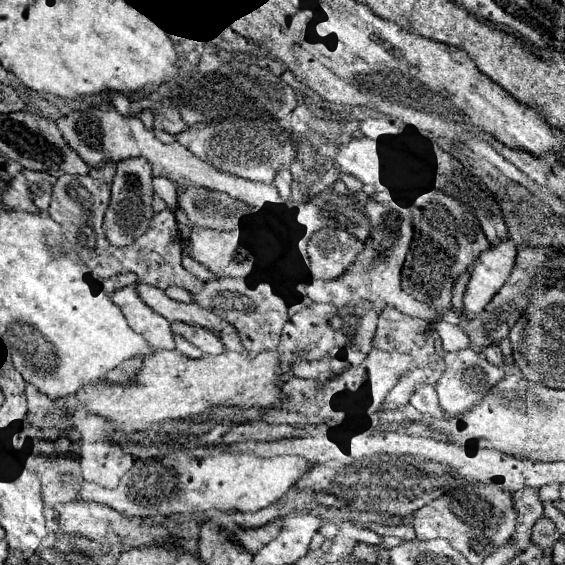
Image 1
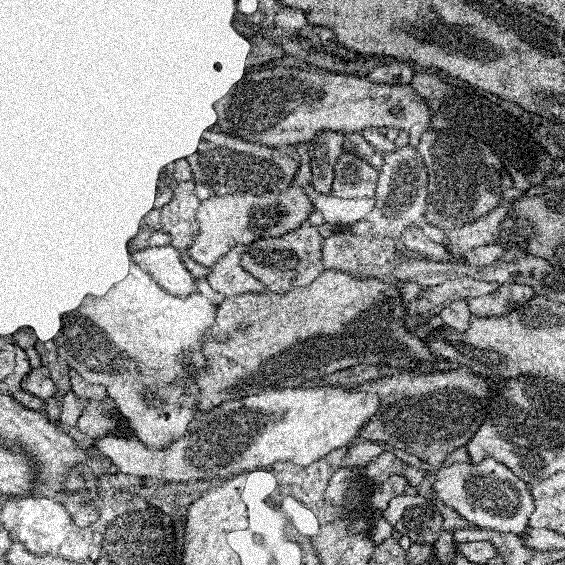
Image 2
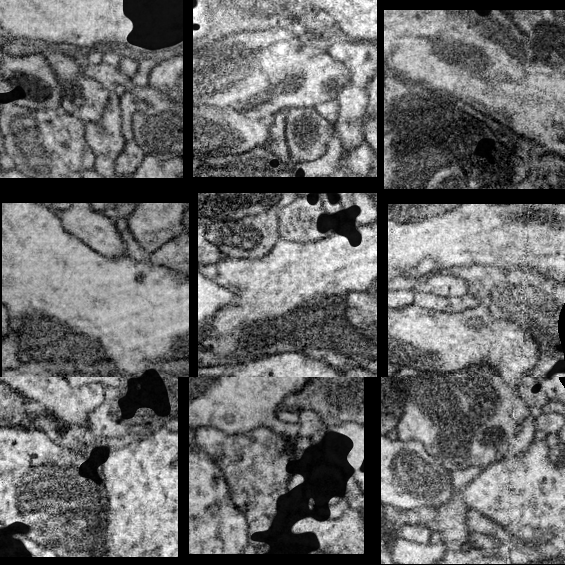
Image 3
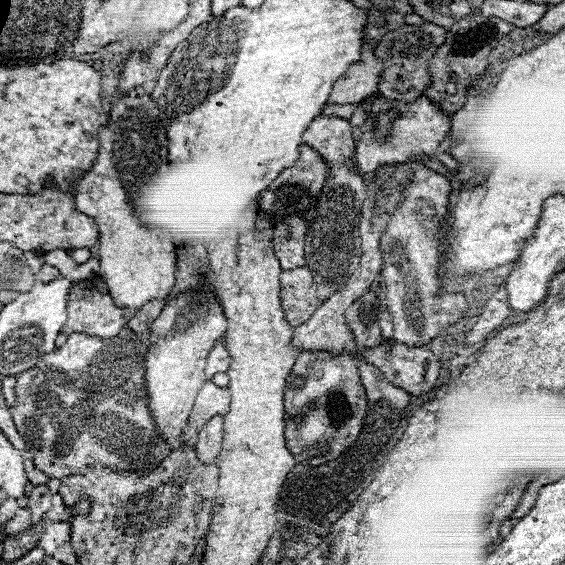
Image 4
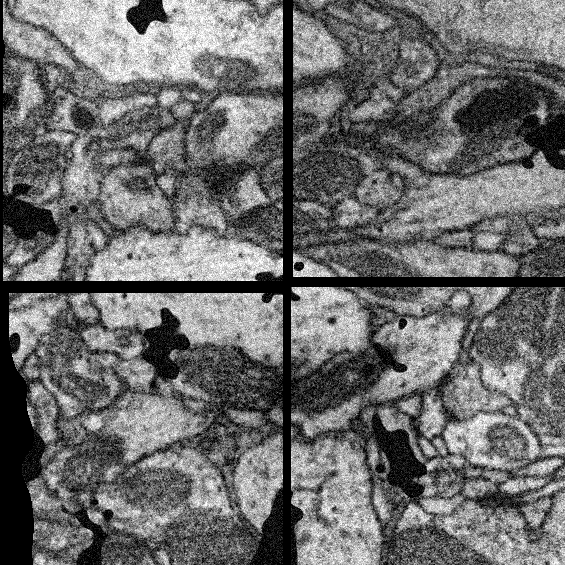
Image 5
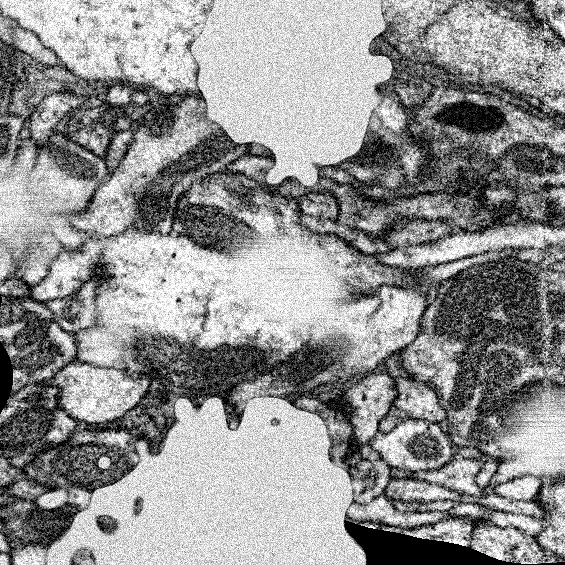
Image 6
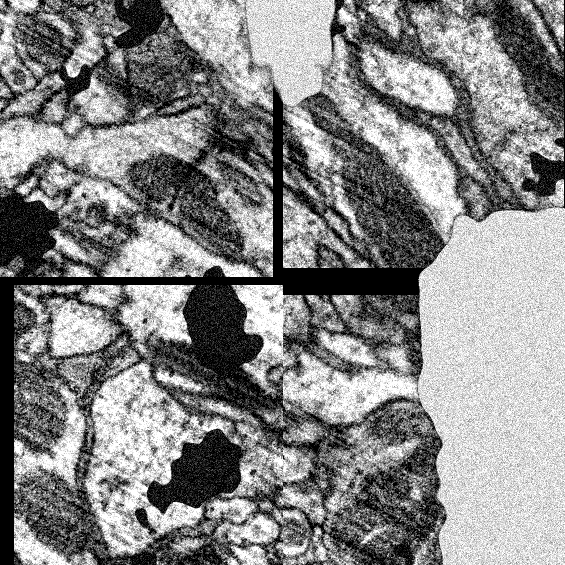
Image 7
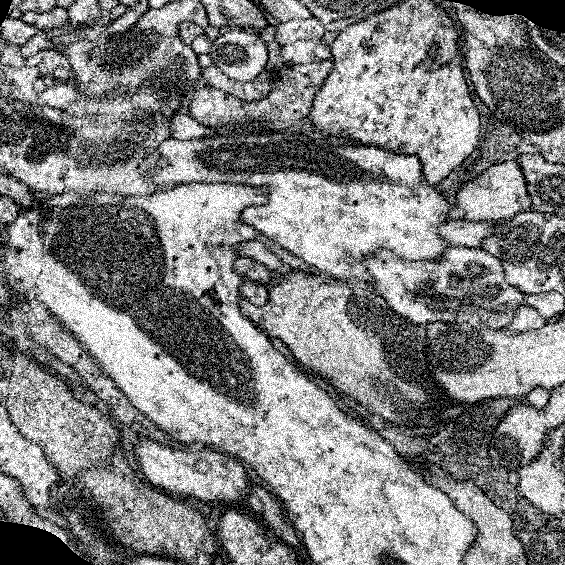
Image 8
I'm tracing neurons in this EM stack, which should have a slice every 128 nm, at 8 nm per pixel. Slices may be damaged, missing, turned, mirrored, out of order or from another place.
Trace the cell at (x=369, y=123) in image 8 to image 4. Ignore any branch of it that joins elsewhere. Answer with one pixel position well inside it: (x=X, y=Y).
(x=13, y=129)

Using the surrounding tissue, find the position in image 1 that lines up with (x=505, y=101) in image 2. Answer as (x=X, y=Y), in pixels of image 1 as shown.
(x=490, y=176)

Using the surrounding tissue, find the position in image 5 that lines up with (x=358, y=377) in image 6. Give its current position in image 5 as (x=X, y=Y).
(x=427, y=372)

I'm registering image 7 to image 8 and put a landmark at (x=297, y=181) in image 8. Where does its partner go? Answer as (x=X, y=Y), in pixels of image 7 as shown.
(x=282, y=382)

